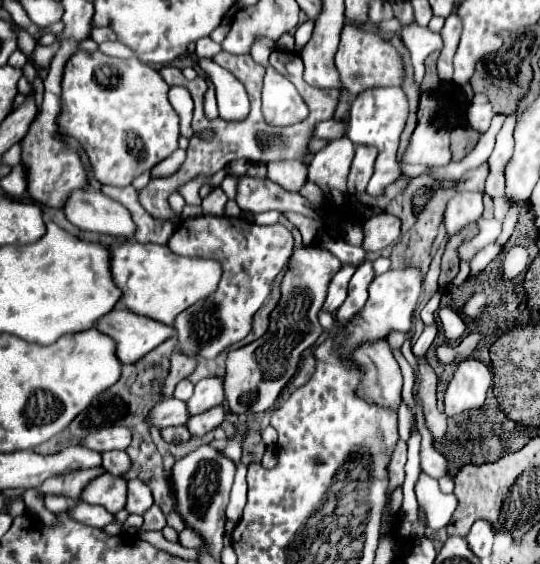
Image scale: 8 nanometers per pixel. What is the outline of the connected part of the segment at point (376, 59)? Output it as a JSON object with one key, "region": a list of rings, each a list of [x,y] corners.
{"region":[[[346,24],[340,36],[340,46],[336,52],[336,68],[340,72],[342,84],[350,94],[366,90],[366,86],[400,86],[402,82],[402,60],[394,46],[390,46],[382,34],[370,34],[362,28]]]}

